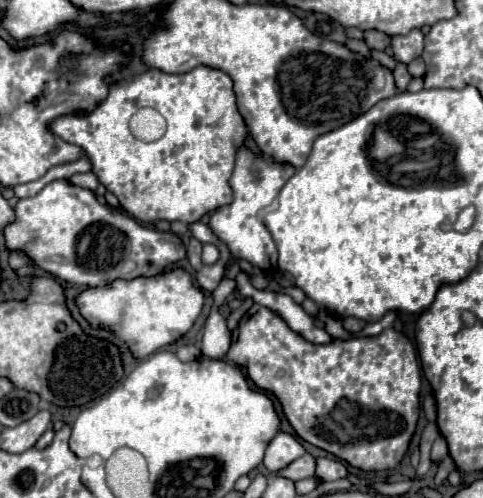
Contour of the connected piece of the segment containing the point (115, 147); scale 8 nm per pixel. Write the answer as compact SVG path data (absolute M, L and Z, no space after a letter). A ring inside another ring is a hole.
M195 67L189 73L165 73L149 69L143 75L119 81L111 85L111 91L105 101L89 115L75 113L57 117L51 125L51 131L67 143L75 143L85 149L87 157L93 161L93 173L97 179L119 199L121 207L141 223L153 225L157 221L183 221L195 223L203 215L223 207L233 201L233 191L229 187L229 177L235 167L237 151L251 137L249 127L239 113L237 95L233 91L233 79L225 71L215 67ZM141 107L153 107L167 119L167 131L157 141L139 141L129 129L129 119Z

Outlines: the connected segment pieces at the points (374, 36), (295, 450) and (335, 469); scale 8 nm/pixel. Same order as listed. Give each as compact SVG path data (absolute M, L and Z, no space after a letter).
M365 31L365 43L375 51L385 51L391 45L391 37L381 31Z
M279 431L267 445L267 453L265 453L265 467L275 475L279 469L283 469L285 465L289 465L291 461L295 461L297 457L301 457L305 453L305 449L301 447L301 443L289 435Z
M317 457L317 477L323 481L341 479L341 477L347 477L347 469L339 461L333 461L327 457Z

